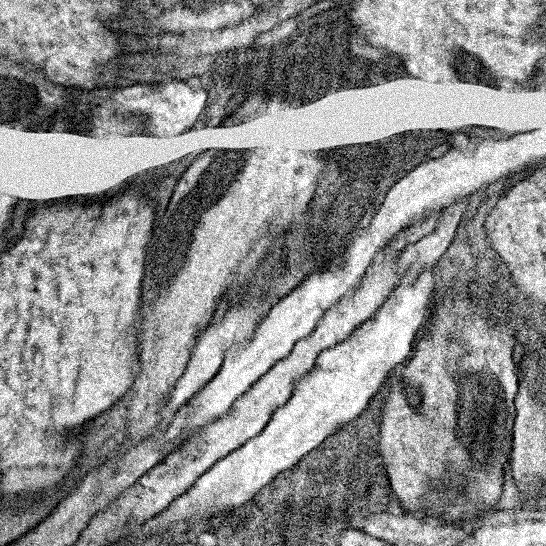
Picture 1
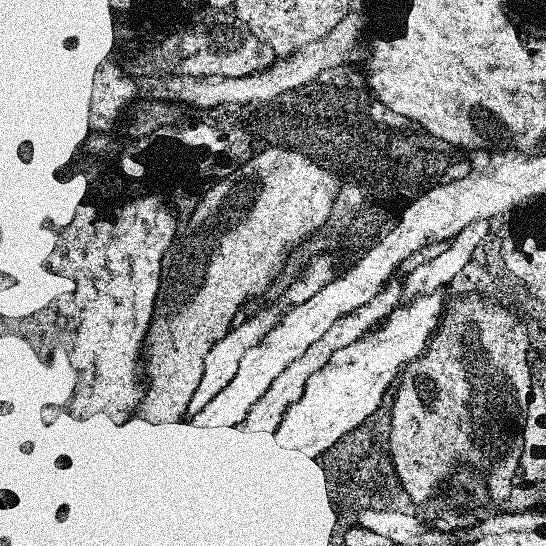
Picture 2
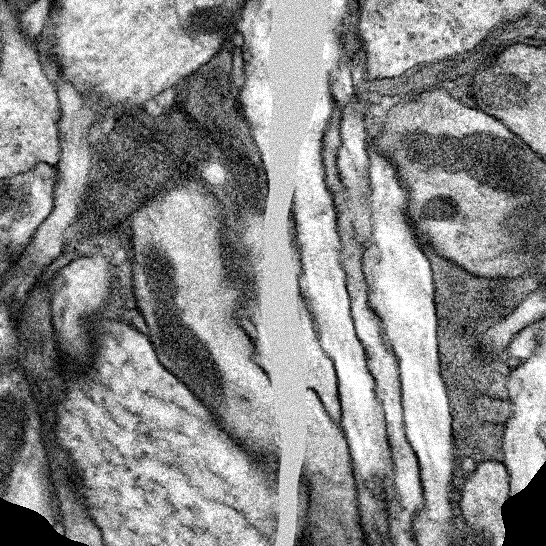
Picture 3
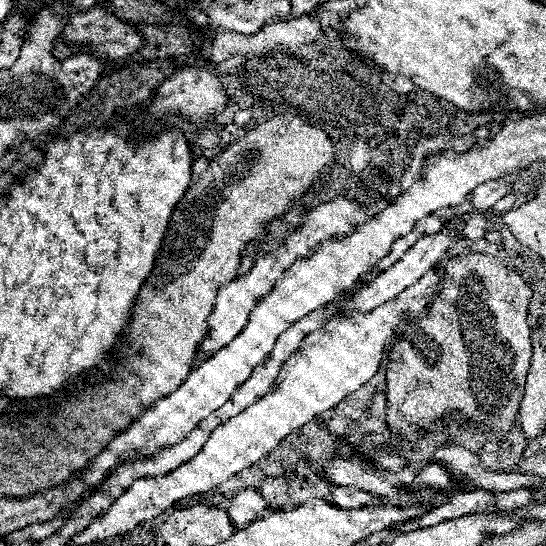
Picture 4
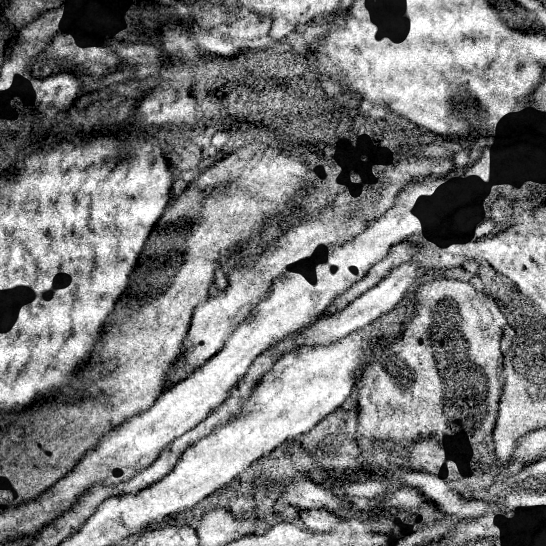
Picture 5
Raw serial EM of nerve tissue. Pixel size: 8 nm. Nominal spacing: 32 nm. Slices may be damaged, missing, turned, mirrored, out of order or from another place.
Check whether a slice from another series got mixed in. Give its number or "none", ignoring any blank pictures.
none

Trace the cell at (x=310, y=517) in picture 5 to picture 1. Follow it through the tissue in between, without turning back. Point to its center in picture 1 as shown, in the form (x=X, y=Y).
(x=354, y=543)

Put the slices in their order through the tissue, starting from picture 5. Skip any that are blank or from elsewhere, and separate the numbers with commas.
5, 4, 3, 2, 1

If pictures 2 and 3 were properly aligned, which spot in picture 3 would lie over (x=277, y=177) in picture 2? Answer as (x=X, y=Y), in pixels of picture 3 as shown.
(x=161, y=225)

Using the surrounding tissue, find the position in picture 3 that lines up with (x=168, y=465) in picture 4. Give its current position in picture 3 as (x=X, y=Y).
(x=412, y=490)

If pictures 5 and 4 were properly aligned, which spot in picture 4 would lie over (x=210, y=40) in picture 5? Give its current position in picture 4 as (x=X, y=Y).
(x=230, y=18)

